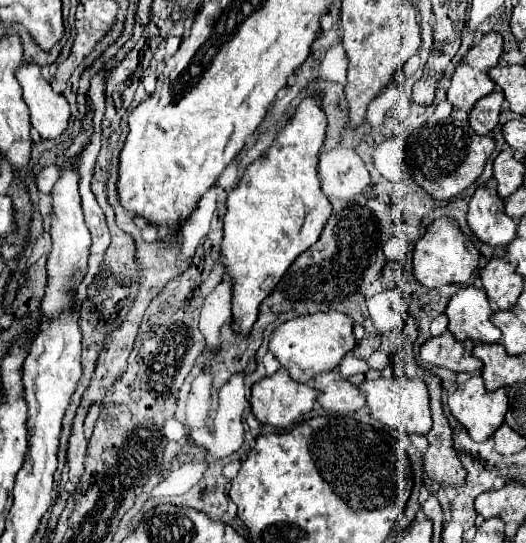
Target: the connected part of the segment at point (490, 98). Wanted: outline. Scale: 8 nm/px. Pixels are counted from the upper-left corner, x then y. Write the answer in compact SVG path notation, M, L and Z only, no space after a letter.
M495 90L495 92L483 96L483 98L473 106L473 110L469 112L469 124L471 124L471 128L473 128L477 134L487 136L487 134L497 126L503 100L505 100L503 92Z

